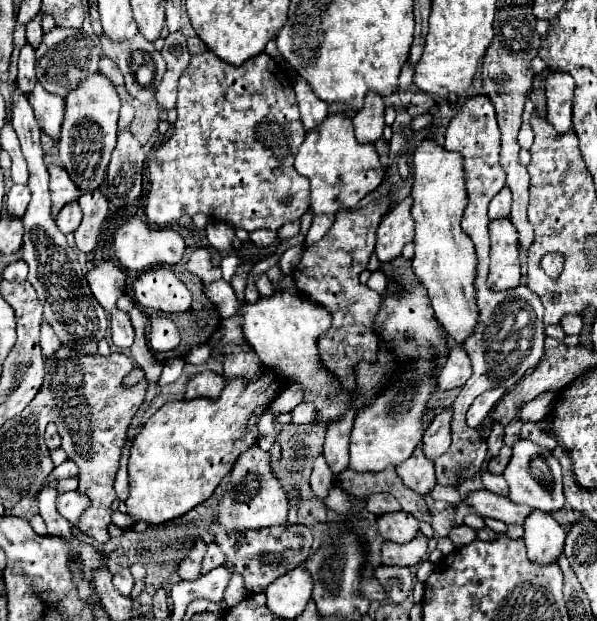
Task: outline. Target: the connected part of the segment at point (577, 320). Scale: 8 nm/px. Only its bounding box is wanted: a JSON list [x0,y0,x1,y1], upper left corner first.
[561,316,581,334]

